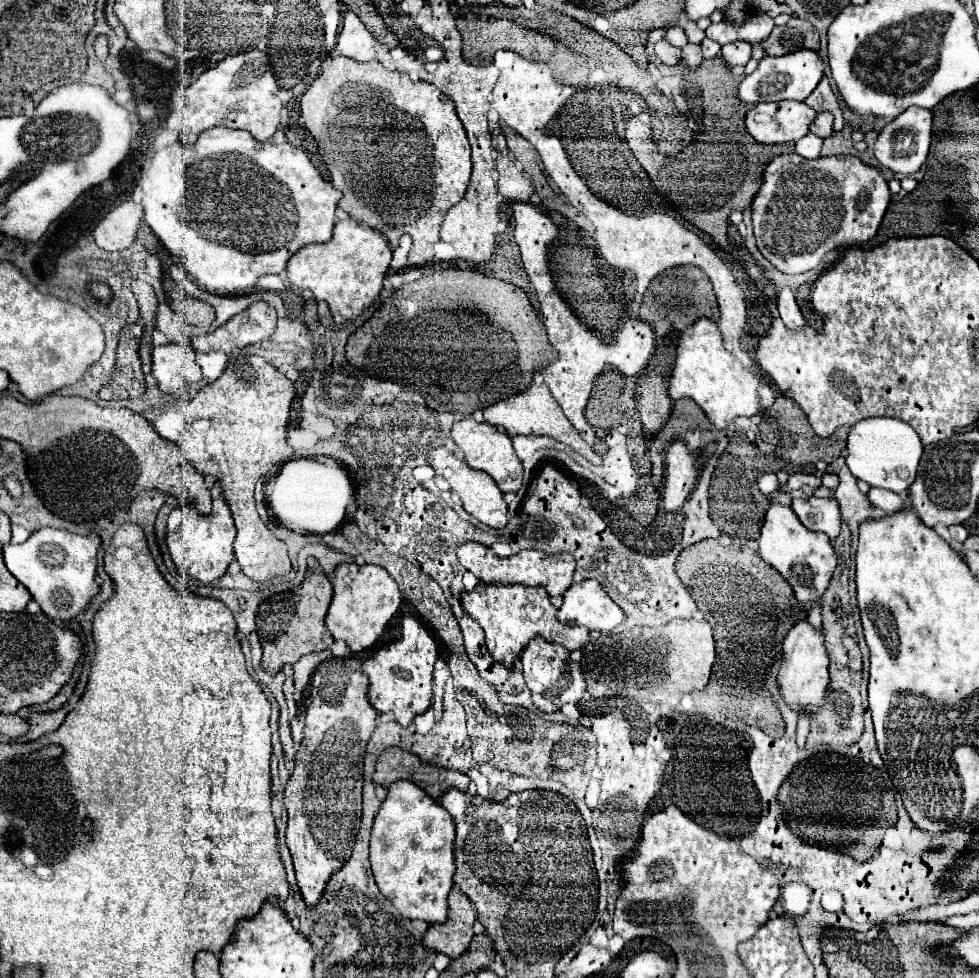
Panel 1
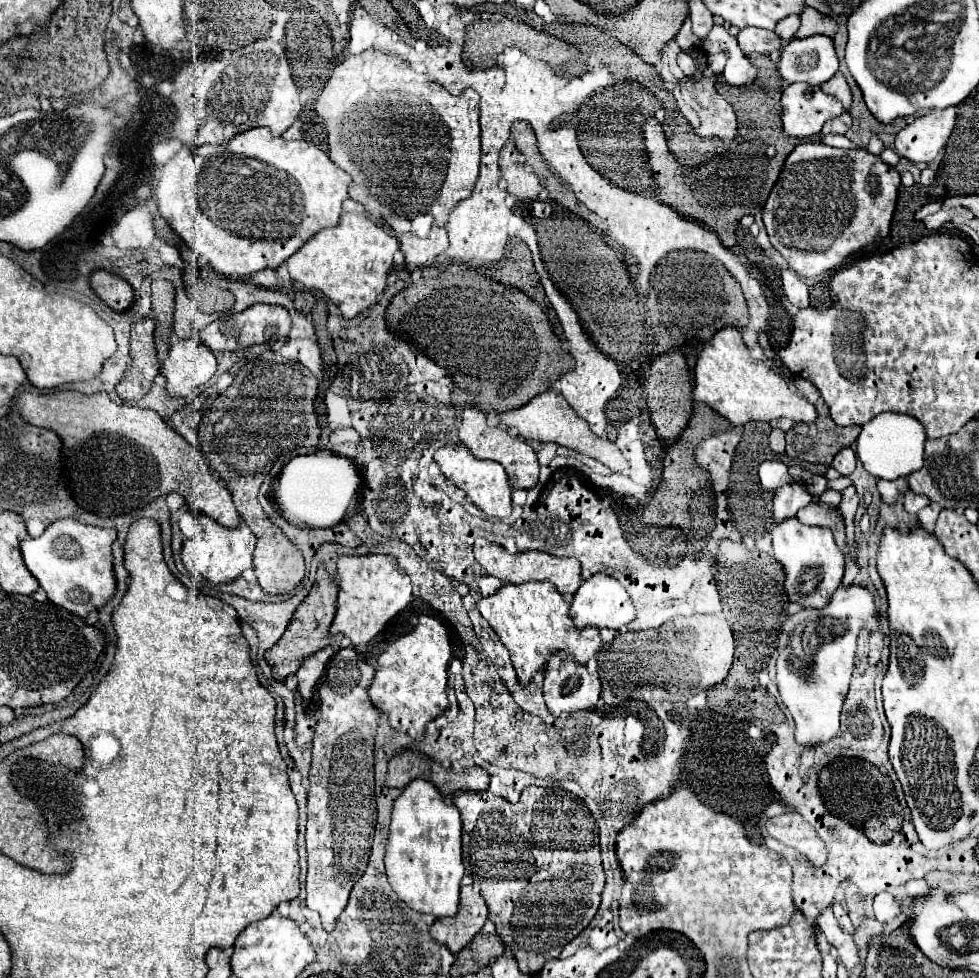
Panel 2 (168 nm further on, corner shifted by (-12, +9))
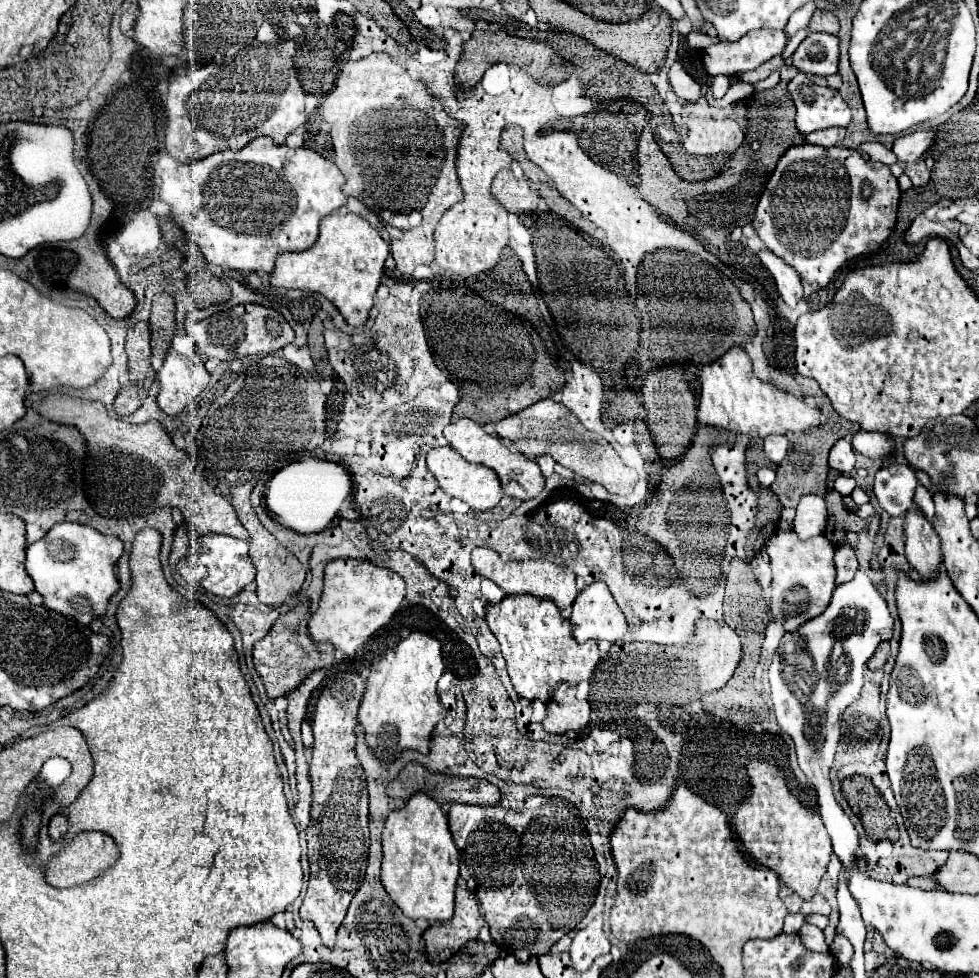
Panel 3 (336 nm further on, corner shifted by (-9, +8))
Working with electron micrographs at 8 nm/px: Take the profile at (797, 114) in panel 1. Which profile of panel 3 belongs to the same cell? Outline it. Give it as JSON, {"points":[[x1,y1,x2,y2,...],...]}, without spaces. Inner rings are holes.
{"points":[[801,72,789,82,787,90,791,92,791,98,797,108,795,124,801,134,849,124,849,106,843,102,837,90,817,86]]}

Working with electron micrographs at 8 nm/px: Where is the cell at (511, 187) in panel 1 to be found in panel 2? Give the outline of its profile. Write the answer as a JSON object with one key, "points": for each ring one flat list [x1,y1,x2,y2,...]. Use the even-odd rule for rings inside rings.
{"points":[[506,143,506,147,500,153,500,171,502,171,502,179,506,181,506,191,516,197,518,201,536,201,542,185,540,179,534,173,524,171,524,165,516,161,516,149,512,145]]}

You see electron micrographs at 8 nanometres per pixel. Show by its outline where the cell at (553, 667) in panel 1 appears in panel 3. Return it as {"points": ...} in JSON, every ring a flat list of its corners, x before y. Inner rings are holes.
{"points":[[557,684,553,700,547,704,547,716,543,728,553,734,563,734,569,730,581,730,587,726,591,714,589,700,577,698,577,688,569,684]]}

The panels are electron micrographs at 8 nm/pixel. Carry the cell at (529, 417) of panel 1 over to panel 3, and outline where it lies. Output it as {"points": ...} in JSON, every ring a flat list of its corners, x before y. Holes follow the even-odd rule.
{"points":[[553,398,539,400,537,404,499,420,495,424,495,430,501,438,511,440,513,446,517,446,517,450,527,458,535,460,539,454,551,454,555,462,593,482,599,482,611,494,625,494,625,490,629,488,631,468,623,464,621,456,611,448,611,444,601,436,585,430,573,416,573,412,569,412,561,402,555,402]]}

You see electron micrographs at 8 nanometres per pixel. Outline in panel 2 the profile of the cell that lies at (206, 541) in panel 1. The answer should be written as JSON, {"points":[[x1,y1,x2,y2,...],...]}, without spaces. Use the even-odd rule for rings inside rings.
{"points":[[200,517,202,533,194,539,184,541,182,545,182,563,192,575,200,575,210,583,230,583,240,577,240,573,252,567,252,553,256,547,256,535,246,523,240,523,238,529,226,529,210,517]]}

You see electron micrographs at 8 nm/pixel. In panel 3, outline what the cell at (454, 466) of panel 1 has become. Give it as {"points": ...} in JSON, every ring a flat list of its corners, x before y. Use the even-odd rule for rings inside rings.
{"points":[[449,446,433,448,427,454,427,468,433,472,433,476,437,478,439,486,447,494,451,494,451,496,467,502,475,512,491,510,503,498,501,482,497,480,497,474,493,474,491,468,485,468,483,464,469,464,467,460,463,460,463,456,459,456,459,452,453,452,453,448,449,448]]}

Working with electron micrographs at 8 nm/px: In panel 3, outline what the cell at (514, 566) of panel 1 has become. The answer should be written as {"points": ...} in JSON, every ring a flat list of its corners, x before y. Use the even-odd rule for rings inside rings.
{"points":[[475,548,471,552,471,562,473,568,493,580,505,594,535,594,541,598,551,598,561,610,571,606,575,596,577,596,577,588,575,588,575,572,569,566,557,566,553,562,545,562,545,560,527,560,527,562,517,562,517,560,501,560,501,556,489,548]]}

